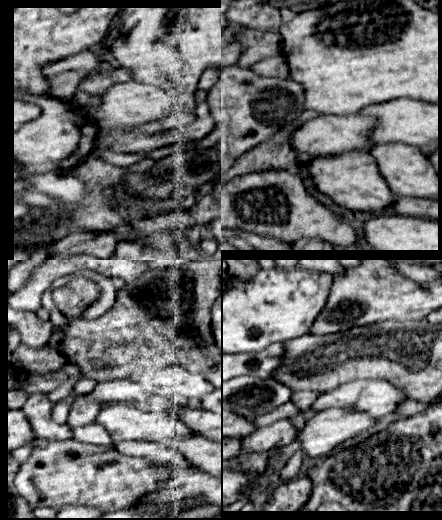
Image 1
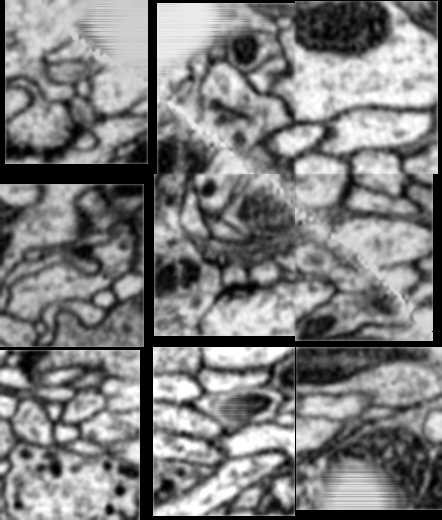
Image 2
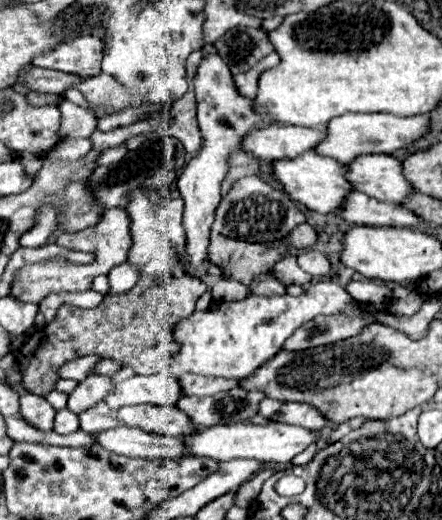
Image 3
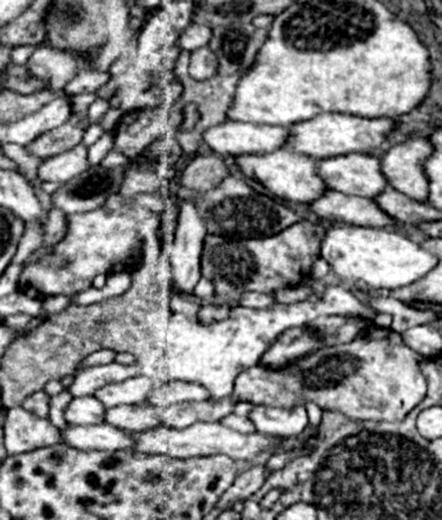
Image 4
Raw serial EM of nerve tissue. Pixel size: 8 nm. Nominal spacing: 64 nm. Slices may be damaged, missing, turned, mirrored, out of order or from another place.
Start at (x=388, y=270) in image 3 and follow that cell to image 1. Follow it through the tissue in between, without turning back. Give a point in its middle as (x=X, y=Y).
(x=414, y=239)

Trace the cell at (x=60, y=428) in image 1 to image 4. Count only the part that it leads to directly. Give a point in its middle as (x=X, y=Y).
(x=38, y=403)

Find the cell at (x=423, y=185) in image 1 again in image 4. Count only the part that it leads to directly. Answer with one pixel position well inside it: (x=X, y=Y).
(x=359, y=174)

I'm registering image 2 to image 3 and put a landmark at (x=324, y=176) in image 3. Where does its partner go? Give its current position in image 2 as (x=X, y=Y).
(x=314, y=172)

